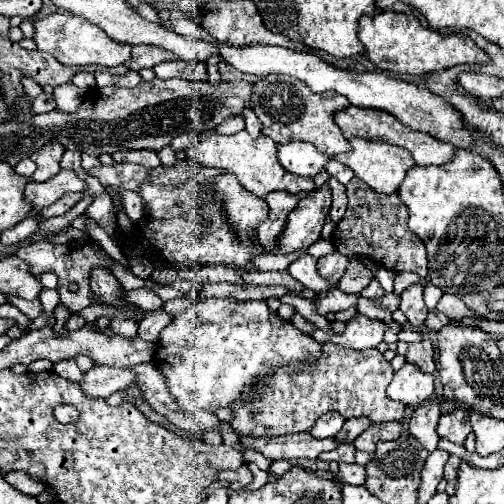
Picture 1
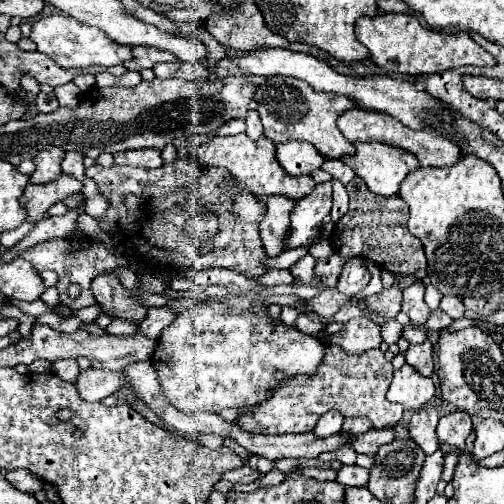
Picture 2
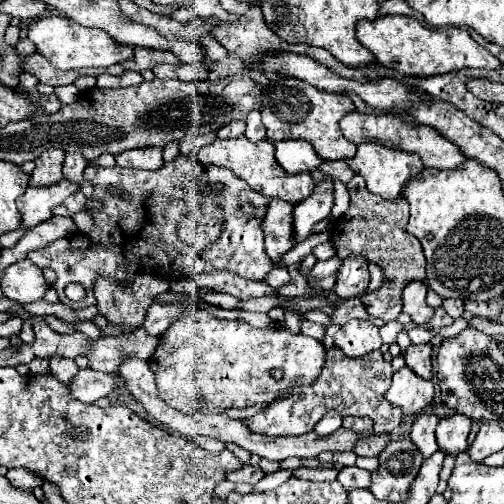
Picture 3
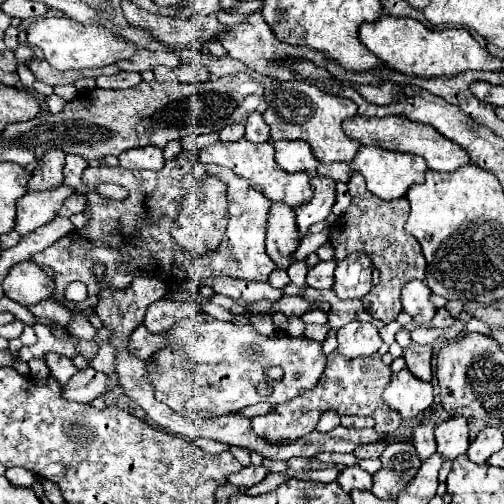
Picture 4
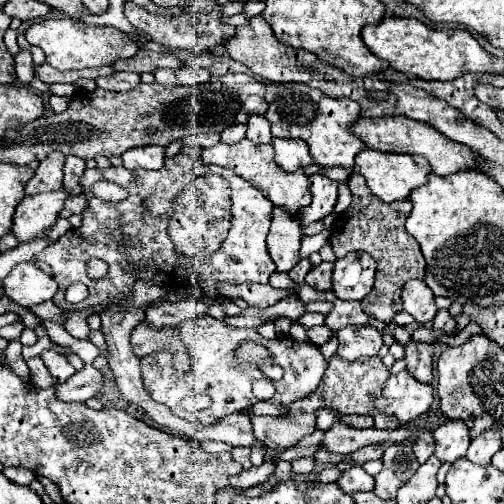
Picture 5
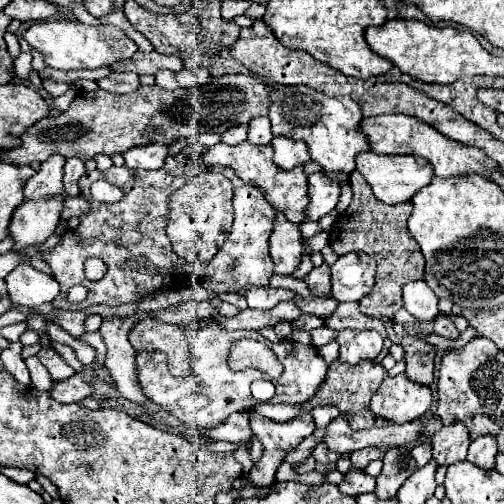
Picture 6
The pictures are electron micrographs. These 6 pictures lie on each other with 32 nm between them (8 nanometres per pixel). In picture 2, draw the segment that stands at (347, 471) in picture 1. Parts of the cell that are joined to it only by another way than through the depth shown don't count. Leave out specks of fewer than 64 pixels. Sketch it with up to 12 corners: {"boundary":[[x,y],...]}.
{"boundary":[[352,464],[338,470],[342,486],[366,486],[368,470]]}

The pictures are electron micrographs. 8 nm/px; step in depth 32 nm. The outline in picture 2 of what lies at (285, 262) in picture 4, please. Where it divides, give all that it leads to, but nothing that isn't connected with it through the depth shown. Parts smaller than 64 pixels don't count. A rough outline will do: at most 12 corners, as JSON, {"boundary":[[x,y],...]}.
{"boundary":[[268,196],[260,238],[268,256],[280,254],[288,216],[288,196]]}

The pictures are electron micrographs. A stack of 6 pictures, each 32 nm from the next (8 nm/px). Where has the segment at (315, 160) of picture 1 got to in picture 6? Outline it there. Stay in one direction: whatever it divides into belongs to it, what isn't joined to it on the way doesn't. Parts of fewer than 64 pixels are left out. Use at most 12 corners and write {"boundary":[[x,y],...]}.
{"boundary":[[284,136],[272,140],[274,162],[284,170],[306,166],[308,148]]}

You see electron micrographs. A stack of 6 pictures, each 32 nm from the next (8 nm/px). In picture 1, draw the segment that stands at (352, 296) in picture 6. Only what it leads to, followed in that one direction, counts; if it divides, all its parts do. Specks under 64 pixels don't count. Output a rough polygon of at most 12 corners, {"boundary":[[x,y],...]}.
{"boundary":[[352,258],[338,288],[360,294],[374,272]]}

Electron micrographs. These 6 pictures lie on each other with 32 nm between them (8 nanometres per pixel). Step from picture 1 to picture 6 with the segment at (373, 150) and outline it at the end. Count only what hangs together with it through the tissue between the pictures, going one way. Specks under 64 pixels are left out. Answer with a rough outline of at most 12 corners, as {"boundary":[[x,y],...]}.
{"boundary":[[360,152],[356,170],[386,204],[430,184],[420,156]]}

